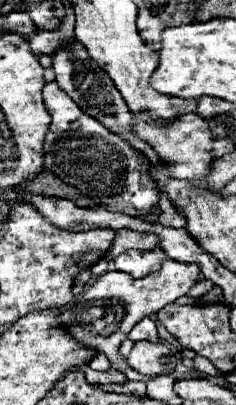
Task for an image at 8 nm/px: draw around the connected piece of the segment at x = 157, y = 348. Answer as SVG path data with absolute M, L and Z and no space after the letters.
M138 341L134 343L134 349L130 351L130 355L126 357L128 365L144 375L160 375L164 373L164 365L160 365L160 357L168 355L170 347L164 343L152 343L152 341Z

